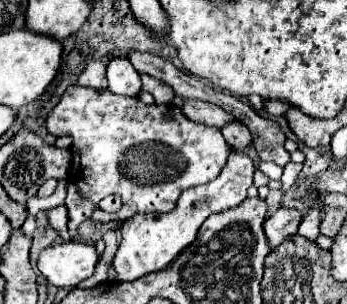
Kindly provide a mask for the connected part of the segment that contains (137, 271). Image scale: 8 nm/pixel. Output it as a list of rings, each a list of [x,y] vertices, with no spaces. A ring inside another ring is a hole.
[[[230,148],[228,162],[222,168],[220,176],[204,186],[194,186],[182,192],[178,204],[174,206],[174,212],[136,214],[130,220],[126,220],[122,224],[122,242],[114,258],[114,282],[132,282],[146,274],[166,268],[188,244],[194,242],[198,228],[210,214],[224,212],[242,204],[242,200],[246,198],[246,190],[252,186],[254,170],[254,160],[246,152],[234,152],[234,148]]]

